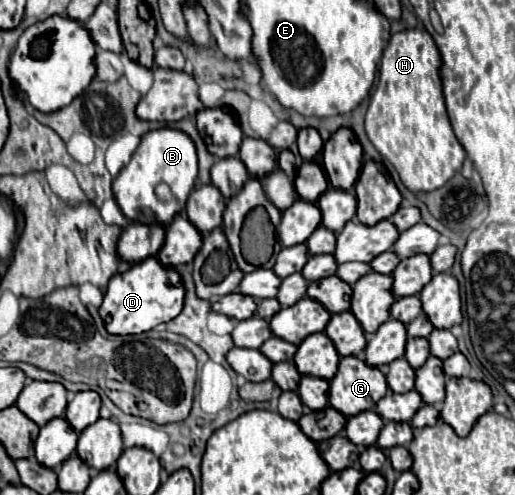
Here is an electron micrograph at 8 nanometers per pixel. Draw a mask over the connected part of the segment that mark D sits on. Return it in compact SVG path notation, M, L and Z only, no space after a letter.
M148 257L142 263L134 263L128 271L116 273L108 289L104 293L104 303L100 307L100 315L104 319L104 325L108 333L114 335L134 335L154 329L160 323L166 323L174 319L184 305L184 285L182 277L176 269L166 269L164 265L158 265L156 257Z

